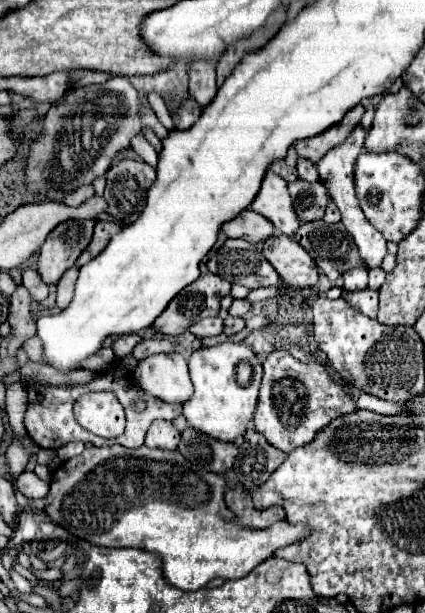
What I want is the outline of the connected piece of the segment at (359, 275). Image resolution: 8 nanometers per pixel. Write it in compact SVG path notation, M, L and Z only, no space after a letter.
M352 268L342 278L344 278L344 290L366 290L368 288L368 280L366 280L366 270L364 268L356 268L356 270Z

